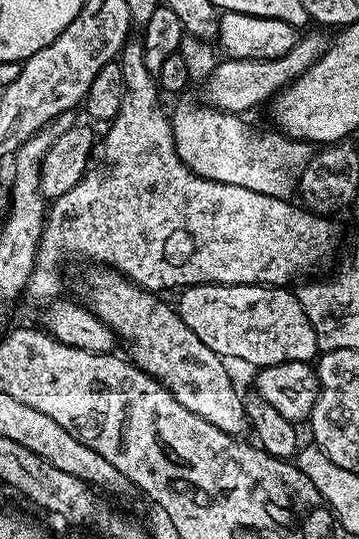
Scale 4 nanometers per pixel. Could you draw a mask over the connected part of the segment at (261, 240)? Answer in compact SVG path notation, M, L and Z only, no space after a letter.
M139 37L128 38L126 45L121 52L121 66L125 79L125 97L121 97L121 109L115 115L111 127L107 131L107 136L102 136L101 142L93 152L95 164L88 166L86 173L77 181L69 193L57 197L47 208L47 218L43 220L43 235L39 238L39 251L35 254L35 268L31 271L31 276L27 281L25 295L31 299L43 299L42 301L55 301L60 298L63 291L63 275L59 272L59 266L66 259L71 259L74 255L84 255L87 259L92 259L92 264L102 265L107 269L114 269L119 274L130 279L139 287L144 287L147 291L156 293L167 293L170 287L182 289L201 285L202 283L220 283L221 285L249 285L254 283L260 287L287 287L290 279L298 280L300 277L307 277L314 267L319 267L323 259L327 259L335 251L335 227L330 223L330 218L320 217L302 206L294 207L294 202L278 199L273 196L266 196L263 193L255 193L251 189L245 189L239 185L223 184L221 181L207 180L205 177L197 176L187 167L185 161L178 156L175 148L174 134L171 131L171 121L168 112L163 112L163 107L159 104L161 90L156 76L149 69L145 69L145 53L143 52L143 40Z

